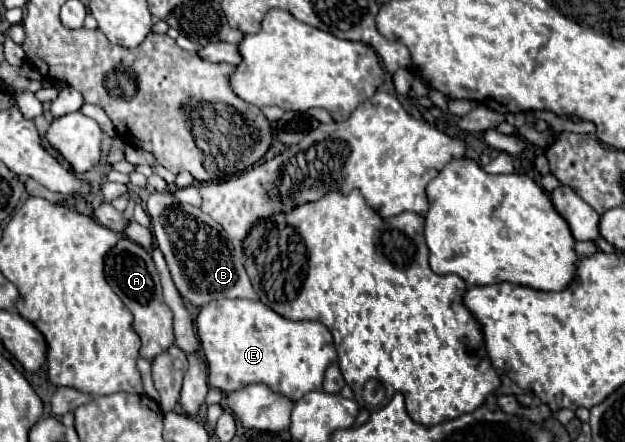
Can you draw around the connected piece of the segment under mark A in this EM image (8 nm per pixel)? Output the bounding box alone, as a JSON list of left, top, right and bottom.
[106,239,174,361]

